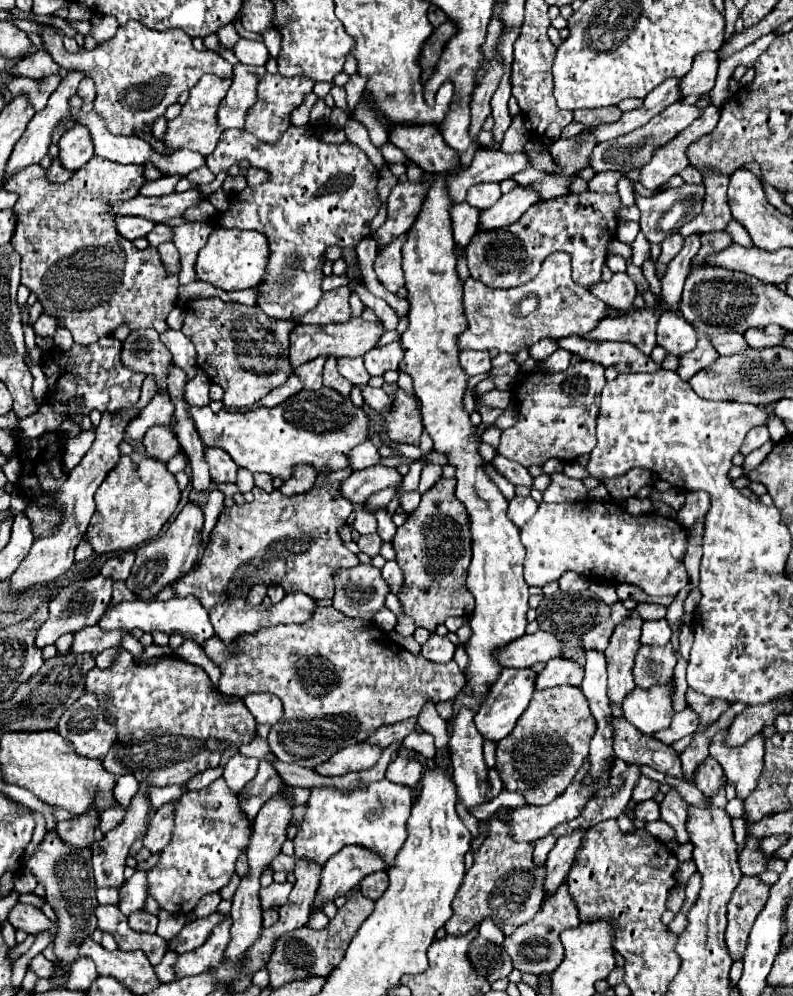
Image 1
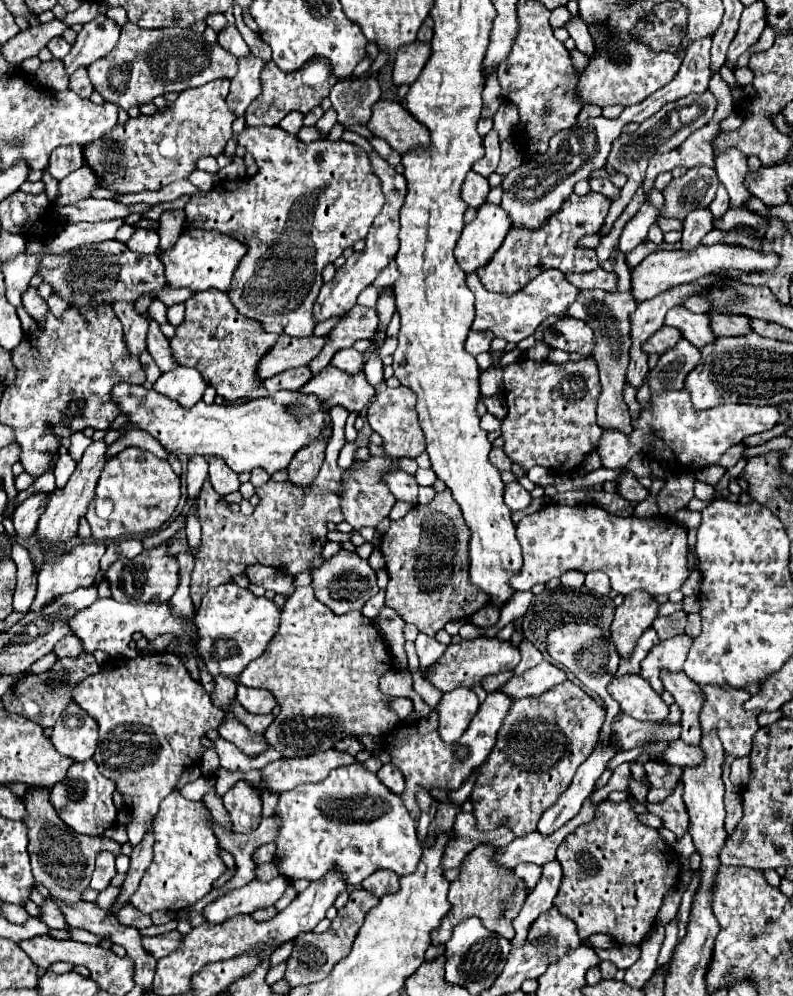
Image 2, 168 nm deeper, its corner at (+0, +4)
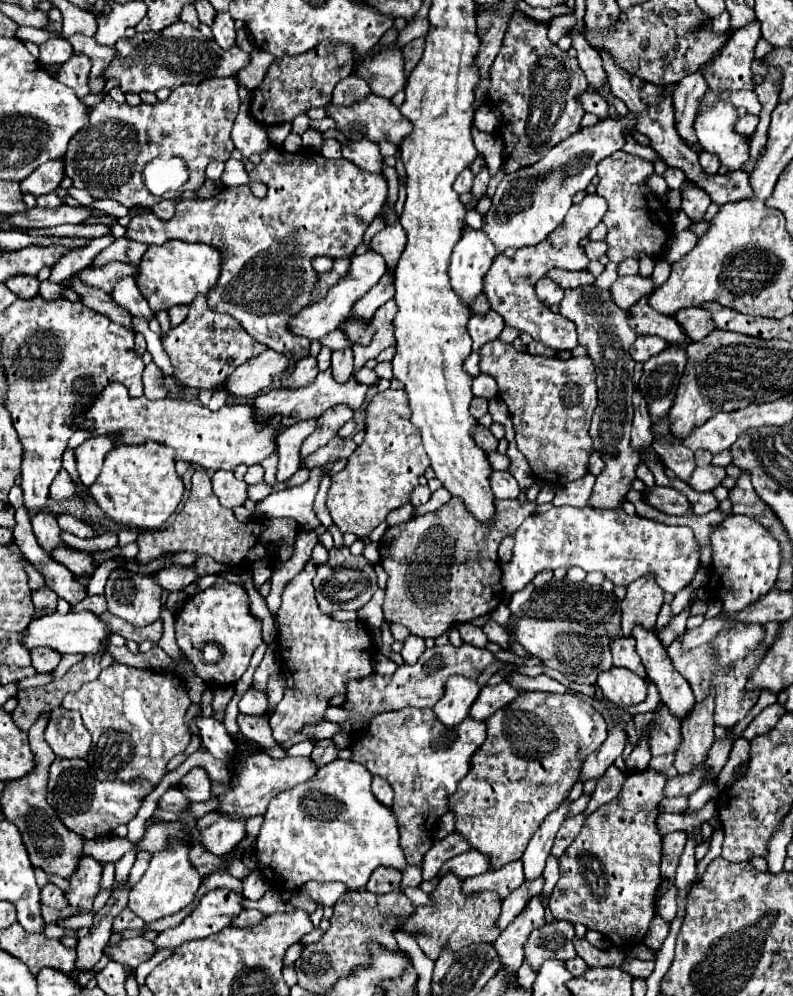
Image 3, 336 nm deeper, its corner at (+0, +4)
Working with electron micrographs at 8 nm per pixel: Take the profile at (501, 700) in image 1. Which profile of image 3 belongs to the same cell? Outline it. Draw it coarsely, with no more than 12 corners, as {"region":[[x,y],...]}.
{"region":[[378,714],[352,762],[386,778],[410,866],[432,846],[486,724]]}

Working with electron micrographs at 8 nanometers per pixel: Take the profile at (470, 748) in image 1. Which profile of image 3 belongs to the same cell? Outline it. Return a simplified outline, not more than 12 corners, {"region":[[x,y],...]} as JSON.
{"region":[[464,676],[446,680],[434,706],[438,720],[456,726],[468,716],[480,686]]}

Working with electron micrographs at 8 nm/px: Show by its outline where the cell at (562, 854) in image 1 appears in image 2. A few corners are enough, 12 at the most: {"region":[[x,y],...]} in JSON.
{"region":[[542,866],[536,888],[514,918],[514,946],[522,946],[528,926],[552,908],[562,866]]}

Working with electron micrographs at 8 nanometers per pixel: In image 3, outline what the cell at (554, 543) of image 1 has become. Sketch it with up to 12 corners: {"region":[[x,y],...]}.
{"region":[[560,506],[524,520],[508,594],[544,568],[652,572],[664,592],[700,564],[688,526],[622,508]]}

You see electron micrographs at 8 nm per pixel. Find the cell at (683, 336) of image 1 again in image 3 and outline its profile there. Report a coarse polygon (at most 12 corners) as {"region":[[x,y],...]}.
{"region":[[638,336],[630,346],[634,362],[660,354],[668,342],[658,336]]}

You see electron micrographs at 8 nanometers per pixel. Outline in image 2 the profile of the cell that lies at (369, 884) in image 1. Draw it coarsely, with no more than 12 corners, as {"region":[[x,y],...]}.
{"region":[[374,872],[362,884],[382,898],[398,890],[396,872]]}

